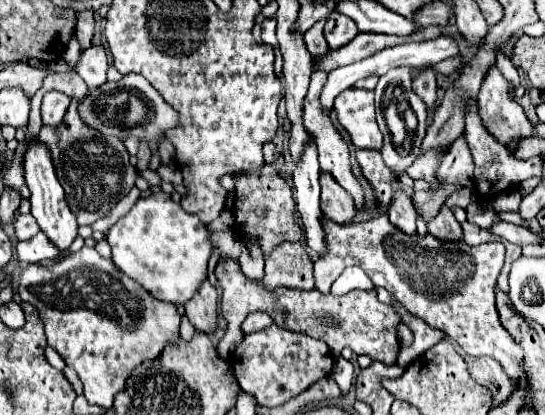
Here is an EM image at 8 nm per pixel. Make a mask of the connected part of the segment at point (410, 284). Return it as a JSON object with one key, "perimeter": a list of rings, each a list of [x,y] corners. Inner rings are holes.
{"perimeter":[[[385,213],[357,225],[337,225],[323,215],[321,227],[327,247],[327,253],[315,261],[315,287],[321,293],[329,293],[331,283],[345,267],[357,265],[371,277],[375,287],[387,289],[409,313],[443,331],[459,343],[467,355],[495,357],[509,379],[525,387],[521,369],[523,349],[513,343],[513,337],[501,327],[495,309],[495,285],[505,259],[503,243],[471,247],[465,241],[443,243],[429,233],[403,235]]]}

